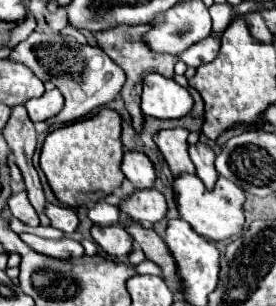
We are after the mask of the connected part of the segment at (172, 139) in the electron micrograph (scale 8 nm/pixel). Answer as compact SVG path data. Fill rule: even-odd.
M166 129L154 135L154 143L162 151L174 177L182 173L196 173L196 167L188 155L188 131L186 129Z

